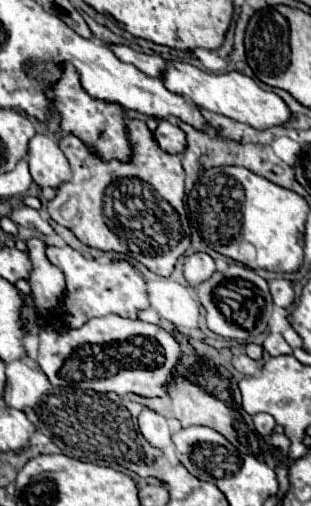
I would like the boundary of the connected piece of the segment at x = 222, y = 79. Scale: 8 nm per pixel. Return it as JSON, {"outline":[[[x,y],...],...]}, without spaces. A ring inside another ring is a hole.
{"outline":[[[111,46],[111,50],[115,52],[115,56],[121,62],[129,62],[129,64],[137,66],[143,74],[147,74],[151,78],[159,78],[169,92],[193,100],[193,104],[197,104],[203,110],[223,114],[231,120],[249,124],[257,130],[267,130],[271,126],[283,126],[295,118],[295,114],[289,110],[289,106],[275,92],[267,92],[267,90],[259,88],[249,76],[245,76],[241,72],[233,70],[227,74],[213,74],[213,72],[203,72],[185,62],[167,62],[155,54],[153,56],[141,54],[127,46]]]}

